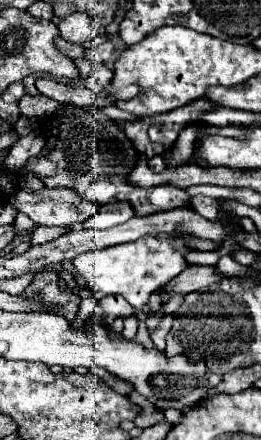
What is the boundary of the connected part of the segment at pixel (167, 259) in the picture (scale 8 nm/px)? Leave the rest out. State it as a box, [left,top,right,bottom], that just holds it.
[73,236,191,309]

